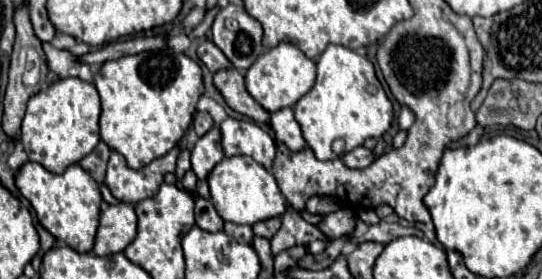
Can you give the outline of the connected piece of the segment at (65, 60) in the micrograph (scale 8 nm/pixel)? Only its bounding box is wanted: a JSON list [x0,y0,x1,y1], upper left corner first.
[42,43,94,83]

